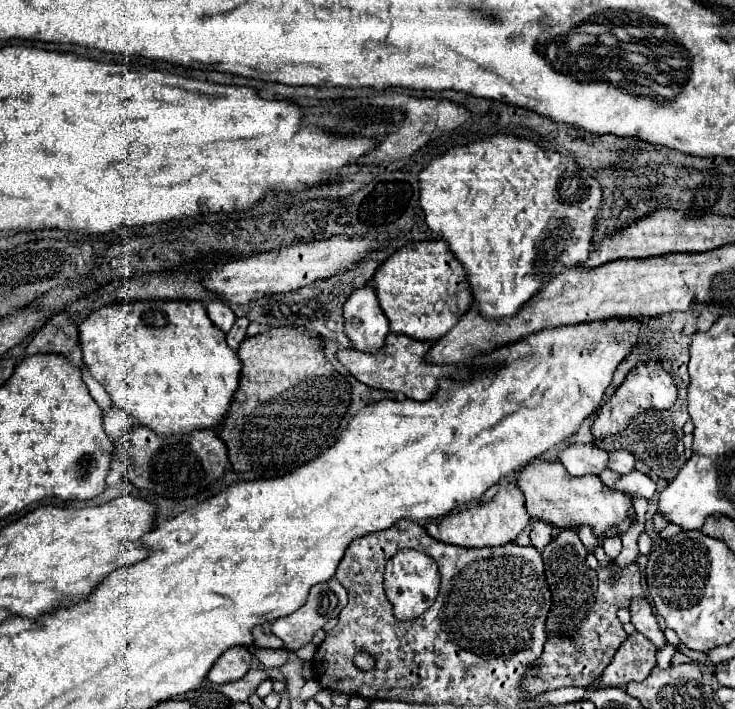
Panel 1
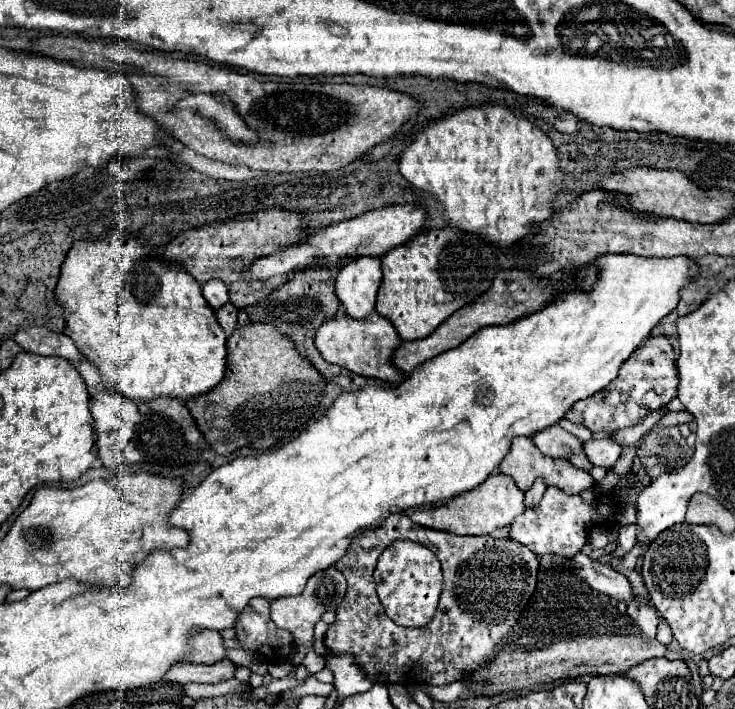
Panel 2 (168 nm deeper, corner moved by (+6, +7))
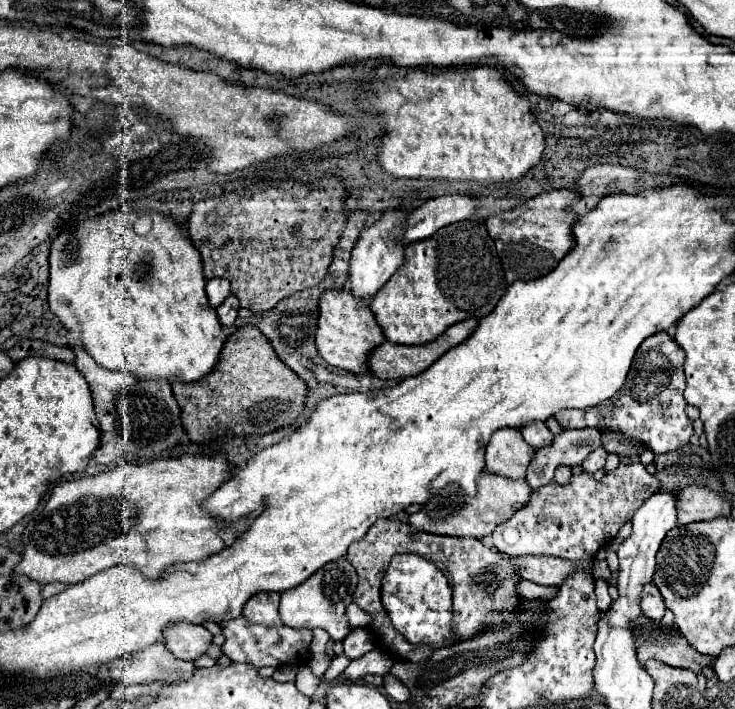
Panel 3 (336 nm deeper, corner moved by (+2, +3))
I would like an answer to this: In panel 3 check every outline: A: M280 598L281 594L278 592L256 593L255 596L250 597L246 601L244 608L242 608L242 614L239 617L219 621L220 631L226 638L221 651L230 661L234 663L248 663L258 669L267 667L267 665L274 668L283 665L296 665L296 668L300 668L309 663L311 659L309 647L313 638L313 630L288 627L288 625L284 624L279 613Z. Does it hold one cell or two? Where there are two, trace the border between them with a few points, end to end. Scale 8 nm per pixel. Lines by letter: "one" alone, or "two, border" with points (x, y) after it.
A: one

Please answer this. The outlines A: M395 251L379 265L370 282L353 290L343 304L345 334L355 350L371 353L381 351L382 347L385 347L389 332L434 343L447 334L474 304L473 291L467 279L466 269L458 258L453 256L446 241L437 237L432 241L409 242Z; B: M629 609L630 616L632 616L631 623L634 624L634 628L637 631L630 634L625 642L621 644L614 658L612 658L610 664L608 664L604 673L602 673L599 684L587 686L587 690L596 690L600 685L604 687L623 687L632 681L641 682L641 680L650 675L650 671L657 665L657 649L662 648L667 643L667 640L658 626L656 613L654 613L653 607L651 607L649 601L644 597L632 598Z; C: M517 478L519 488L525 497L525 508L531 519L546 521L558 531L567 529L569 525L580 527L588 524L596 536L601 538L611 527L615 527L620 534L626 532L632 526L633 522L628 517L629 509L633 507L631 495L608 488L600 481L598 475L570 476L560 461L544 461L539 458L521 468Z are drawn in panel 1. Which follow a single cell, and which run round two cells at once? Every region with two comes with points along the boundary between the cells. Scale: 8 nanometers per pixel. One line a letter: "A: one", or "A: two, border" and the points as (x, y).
A: two, border (370, 281), (379, 306), (387, 318), (390, 331)
B: two, border (636, 631), (640, 631), (645, 635), (657, 648)
C: one

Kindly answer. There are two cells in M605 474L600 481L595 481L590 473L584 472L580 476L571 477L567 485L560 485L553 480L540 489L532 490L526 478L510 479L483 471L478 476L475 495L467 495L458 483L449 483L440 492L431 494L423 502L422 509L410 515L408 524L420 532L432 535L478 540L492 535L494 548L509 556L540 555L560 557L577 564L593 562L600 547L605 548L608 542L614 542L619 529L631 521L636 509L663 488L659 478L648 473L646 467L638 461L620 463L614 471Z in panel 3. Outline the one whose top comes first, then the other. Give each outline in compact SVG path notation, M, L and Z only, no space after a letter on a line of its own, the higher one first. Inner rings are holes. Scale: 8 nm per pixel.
M638 461L620 463L614 471L605 474L600 481L595 481L590 473L584 472L580 476L571 477L567 485L560 485L553 480L540 489L532 490L528 503L492 530L494 548L509 556L540 555L560 557L577 564L583 561L593 562L600 547L605 548L608 542L614 542L619 529L624 523L631 521L636 509L663 488L659 478L648 473L646 467Z
M483 471L477 480L475 495L470 496L458 483L445 485L440 492L431 494L420 511L410 515L408 524L416 530L432 535L481 540L492 534L496 525L512 517L516 510L529 501L532 489L525 479L510 479Z

